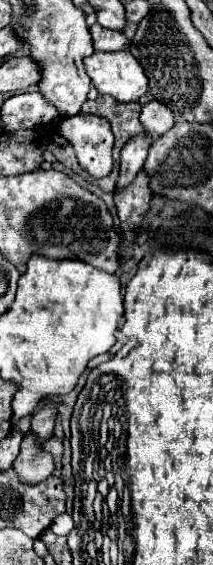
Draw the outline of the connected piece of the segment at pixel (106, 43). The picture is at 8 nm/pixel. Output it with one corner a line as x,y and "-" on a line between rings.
94,23
90,27
90,33
92,33
92,39
94,39
94,49
96,51
120,51
120,49
126,49
128,39
120,31
112,31
112,29
106,29
106,27

